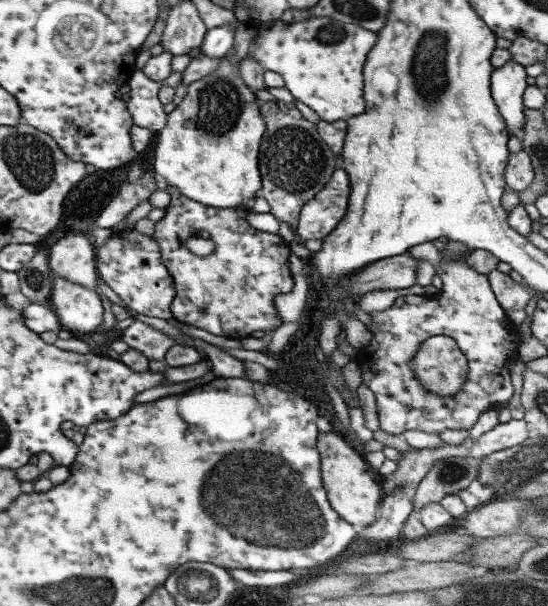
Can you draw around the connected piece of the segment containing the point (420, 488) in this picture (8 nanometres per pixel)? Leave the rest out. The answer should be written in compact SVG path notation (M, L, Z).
M447 457L438 459L413 490L412 513L418 514L426 503L436 503L443 495L454 494L464 489L472 480L477 480L481 458Z

